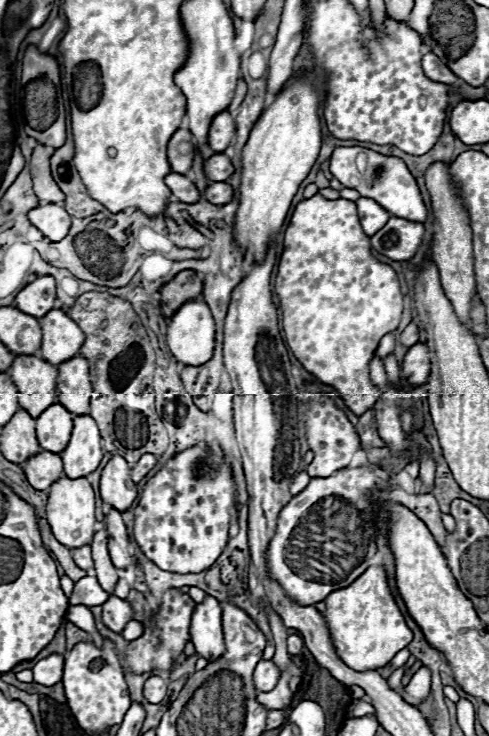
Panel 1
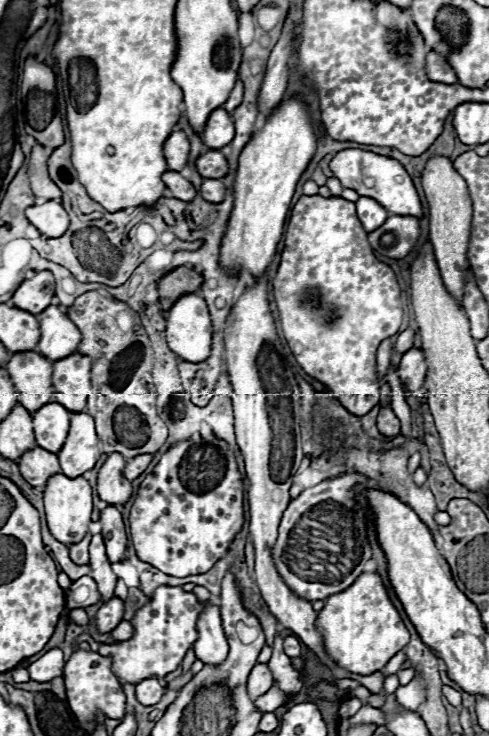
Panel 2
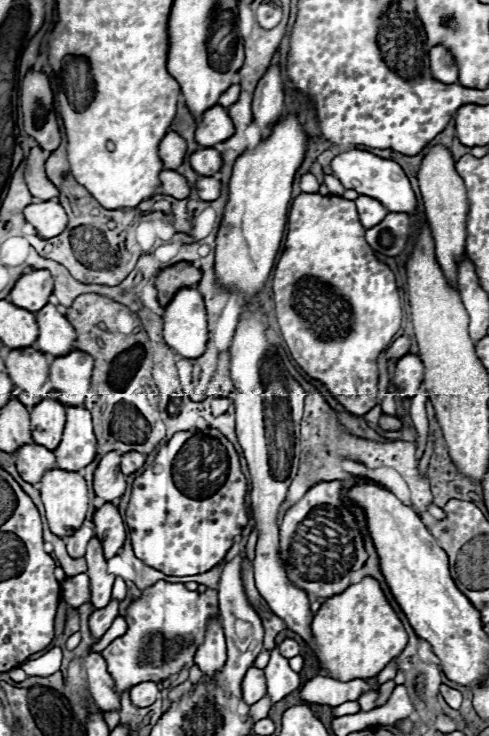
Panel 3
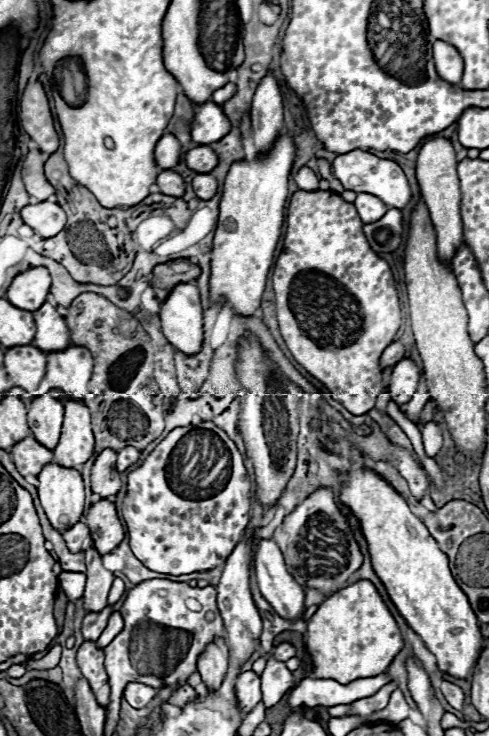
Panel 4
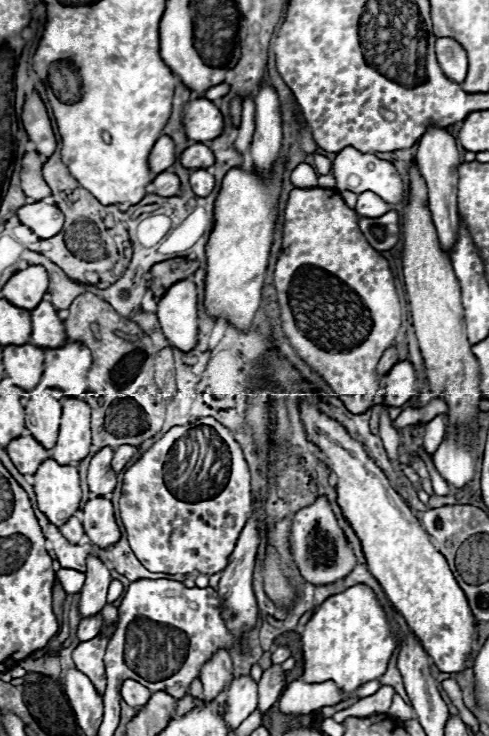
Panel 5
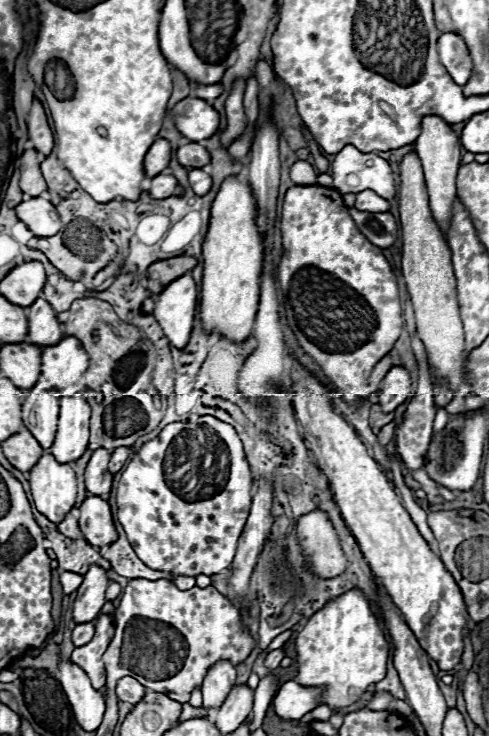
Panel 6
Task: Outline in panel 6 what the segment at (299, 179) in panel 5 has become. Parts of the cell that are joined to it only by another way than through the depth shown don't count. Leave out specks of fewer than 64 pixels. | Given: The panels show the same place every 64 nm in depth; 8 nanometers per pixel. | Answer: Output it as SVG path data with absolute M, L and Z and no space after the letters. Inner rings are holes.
M298 160L292 168L290 168L290 178L296 186L312 186L316 184L316 172L314 166L308 164L306 160Z

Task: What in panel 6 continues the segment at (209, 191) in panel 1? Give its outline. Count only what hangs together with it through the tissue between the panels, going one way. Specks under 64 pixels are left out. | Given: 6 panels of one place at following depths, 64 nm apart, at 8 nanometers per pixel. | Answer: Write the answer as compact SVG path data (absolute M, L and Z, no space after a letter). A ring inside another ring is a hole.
M200 168L190 170L188 180L190 180L190 186L194 188L196 196L204 196L204 194L208 194L208 190L212 188L212 178L210 178L210 174L206 174L206 172L200 170Z

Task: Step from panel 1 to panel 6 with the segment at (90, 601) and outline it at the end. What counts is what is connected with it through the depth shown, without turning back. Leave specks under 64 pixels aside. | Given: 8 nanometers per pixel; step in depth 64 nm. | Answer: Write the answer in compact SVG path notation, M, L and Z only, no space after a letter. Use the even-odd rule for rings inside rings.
M60 572L60 582L64 588L64 594L70 594L82 584L82 576L76 572Z

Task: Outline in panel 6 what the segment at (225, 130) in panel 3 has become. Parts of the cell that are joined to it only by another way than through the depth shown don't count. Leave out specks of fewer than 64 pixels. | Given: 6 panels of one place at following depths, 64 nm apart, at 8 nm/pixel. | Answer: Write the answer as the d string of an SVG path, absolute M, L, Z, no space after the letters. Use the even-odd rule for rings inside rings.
M184 98L174 106L174 122L184 138L206 140L220 126L220 114L202 98Z

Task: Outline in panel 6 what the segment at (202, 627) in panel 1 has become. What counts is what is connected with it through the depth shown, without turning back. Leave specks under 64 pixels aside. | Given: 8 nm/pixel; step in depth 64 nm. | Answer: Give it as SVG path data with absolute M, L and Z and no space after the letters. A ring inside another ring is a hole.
M220 660L220 664L208 668L208 676L204 676L202 684L204 708L220 708L228 692L232 690L234 680L236 680L236 670L232 664L228 664L228 660Z

